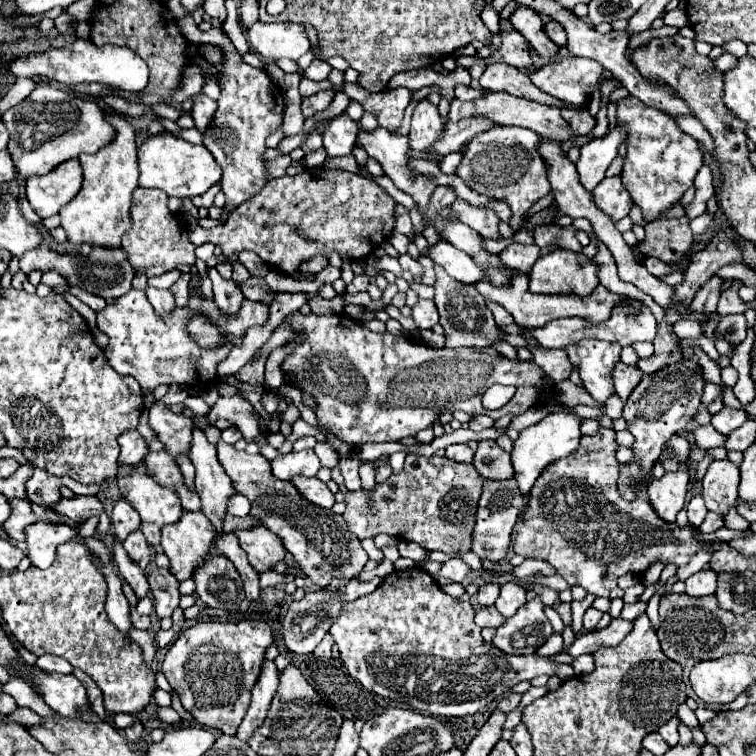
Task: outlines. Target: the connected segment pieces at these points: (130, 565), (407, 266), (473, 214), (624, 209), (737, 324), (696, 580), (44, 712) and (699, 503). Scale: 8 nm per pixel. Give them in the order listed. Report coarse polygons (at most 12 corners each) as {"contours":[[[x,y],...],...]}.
{"contours":[[[120,543],[112,547],[120,576],[138,599],[150,591],[144,570],[128,557]],[[408,253],[400,255],[398,261],[404,271],[422,275],[422,265]],[[464,199],[452,205],[452,213],[480,235],[498,235],[494,211],[472,207]],[[620,177],[602,179],[592,191],[600,211],[614,223],[624,219],[632,199]],[[724,315],[718,319],[718,331],[728,341],[746,339],[746,317]],[[698,571],[686,579],[686,595],[714,595],[716,573]],[[22,679],[3,685],[19,707],[43,718],[55,712]],[[700,495],[686,505],[688,521],[700,527],[708,509]]]}

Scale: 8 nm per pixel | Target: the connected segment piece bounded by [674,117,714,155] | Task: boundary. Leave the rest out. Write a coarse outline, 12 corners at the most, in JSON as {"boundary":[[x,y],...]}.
{"boundary":[[674,117],[684,133],[712,155],[714,141],[696,117]]}

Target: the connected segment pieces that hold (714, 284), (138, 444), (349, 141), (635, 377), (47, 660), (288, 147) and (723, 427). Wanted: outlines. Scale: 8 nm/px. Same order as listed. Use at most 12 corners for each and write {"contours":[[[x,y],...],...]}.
{"contours":[[[712,277],[690,303],[692,313],[716,311],[720,277]],[[136,429],[120,435],[122,465],[136,465],[148,453]],[[344,113],[324,133],[328,155],[350,155],[356,123]],[[618,363],[612,369],[616,393],[626,401],[640,383],[634,365]],[[56,655],[38,657],[36,665],[50,673],[72,673],[72,667]],[[306,135],[284,137],[276,151],[288,155],[300,147]],[[724,407],[712,417],[712,427],[728,435],[746,421],[744,411]]]}

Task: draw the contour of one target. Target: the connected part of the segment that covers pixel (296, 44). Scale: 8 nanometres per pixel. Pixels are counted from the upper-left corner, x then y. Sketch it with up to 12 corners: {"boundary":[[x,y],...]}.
{"boundary":[[254,23],[252,49],[266,61],[310,51],[302,25]]}

